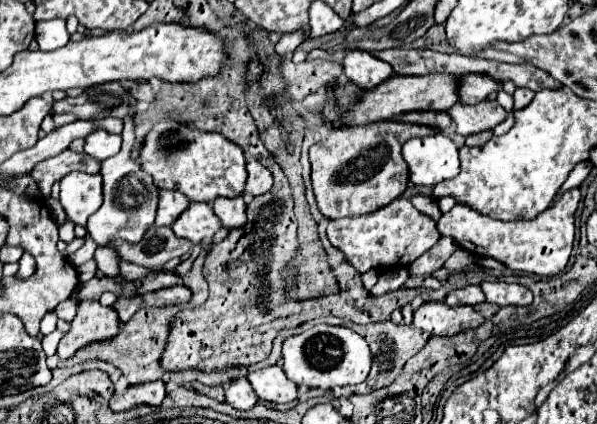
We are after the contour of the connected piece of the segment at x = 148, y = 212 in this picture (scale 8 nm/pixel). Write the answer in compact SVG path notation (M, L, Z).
M124 118L124 132L122 132L122 148L116 156L110 156L102 162L102 194L104 204L88 218L88 232L96 240L98 246L106 246L112 238L122 238L126 242L142 240L144 232L154 226L154 216L158 210L158 186L154 184L152 176L146 174L138 162L130 158L132 142L134 142L134 124L132 118Z

